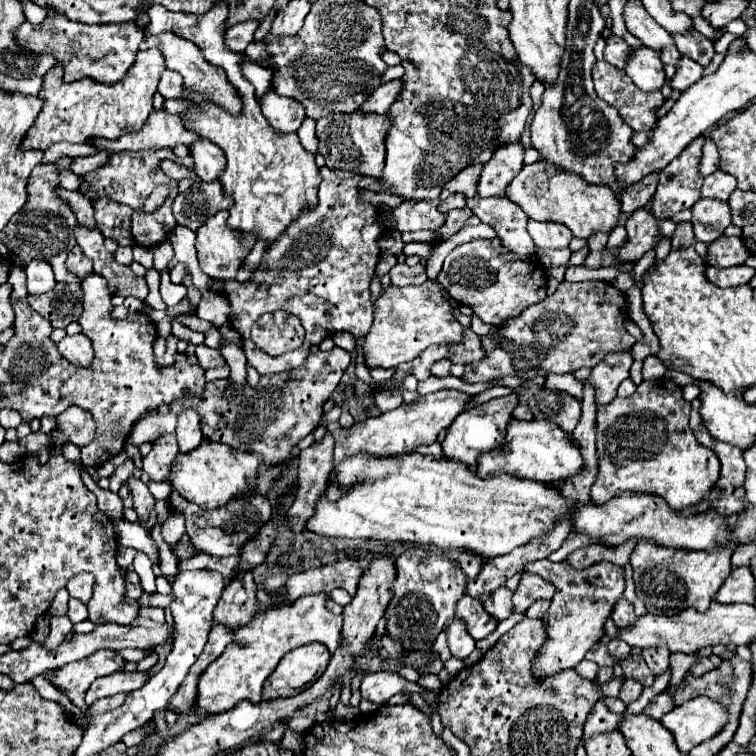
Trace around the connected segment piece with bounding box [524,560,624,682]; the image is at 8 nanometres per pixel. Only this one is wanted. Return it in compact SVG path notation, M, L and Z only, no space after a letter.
M538 560L526 564L524 572L538 574L556 586L554 600L542 618L548 638L532 664L532 676L542 682L560 670L576 668L590 646L604 636L604 622L610 616L614 602L624 594L624 568L610 562L598 562L586 570L574 570L568 562L554 564L550 560Z

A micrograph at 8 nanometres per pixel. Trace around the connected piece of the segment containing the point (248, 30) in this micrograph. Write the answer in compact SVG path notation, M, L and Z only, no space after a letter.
M246 20L240 24L234 24L226 30L226 44L234 52L244 52L244 48L254 40L254 30L258 28L258 20Z

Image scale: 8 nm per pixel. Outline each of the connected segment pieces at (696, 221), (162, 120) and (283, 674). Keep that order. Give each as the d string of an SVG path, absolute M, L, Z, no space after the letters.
M698 200L692 208L692 226L700 242L710 244L714 238L720 238L724 230L732 224L730 206L718 200Z
M164 110L152 112L146 120L146 124L136 130L120 136L118 140L90 140L90 144L98 152L110 152L110 154L120 154L120 152L134 152L134 150L158 150L158 148L174 148L178 144L190 146L198 134L190 132L184 128L184 122L178 114L170 116Z
M318 642L300 646L282 658L270 678L264 682L262 700L276 700L300 694L306 690L328 666L330 652Z

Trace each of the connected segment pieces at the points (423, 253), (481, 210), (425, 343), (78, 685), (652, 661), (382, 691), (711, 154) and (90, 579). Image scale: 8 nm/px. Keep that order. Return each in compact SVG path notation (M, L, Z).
M428 242L404 244L404 254L406 256L420 256L420 260L428 260L428 256L432 254L432 244L428 244Z
M472 196L466 206L488 226L492 226L506 248L514 254L534 254L536 246L526 234L526 214L518 210L508 198L480 198Z
M426 280L422 286L404 286L398 288L390 284L388 288L382 288L380 298L374 302L374 324L370 328L370 334L364 338L364 362L370 370L374 368L396 368L402 362L414 360L422 350L426 350L430 344L452 344L462 342L462 326L454 320L454 308L442 300L442 290L436 282Z
M98 650L88 658L82 658L78 662L70 662L62 668L58 668L48 680L54 684L62 694L68 696L68 700L78 706L84 714L87 715L86 723L89 723L91 717L88 714L88 706L84 700L84 694L88 686L102 676L108 676L112 672L118 672L126 666L126 662L116 656L110 650Z
M652 646L642 650L642 656L646 660L646 664L650 666L650 670L654 674L662 674L664 670L668 670L668 656L670 652L666 650L666 646Z
M384 670L384 672L372 672L372 674L366 674L362 684L360 684L360 692L362 692L362 698L364 700L370 700L378 706L386 704L394 694L398 692L416 692L420 694L432 708L431 726L435 734L440 736L440 730L443 730L441 718L438 714L438 696L439 691L424 692L416 682L408 682L406 678L402 678L398 672L394 670Z
M706 138L706 144L704 144L704 154L702 154L702 160L700 160L700 174L702 176L708 176L712 172L718 170L718 150L714 146L714 142L710 142L710 138Z
M76 574L68 584L68 592L72 598L78 598L82 602L88 602L92 596L92 584L94 584L94 576L92 574Z

